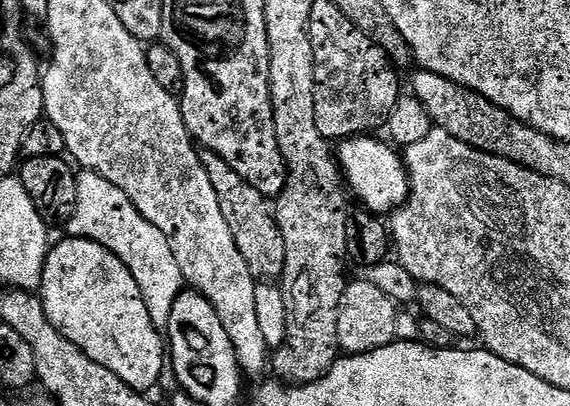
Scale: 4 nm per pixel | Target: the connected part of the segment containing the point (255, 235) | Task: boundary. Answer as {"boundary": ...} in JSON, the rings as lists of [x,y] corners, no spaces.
{"boundary":[[[202,150],[200,157],[204,169],[207,171],[208,180],[211,181],[212,188],[219,199],[220,212],[227,221],[227,226],[231,229],[231,234],[235,239],[236,248],[244,253],[251,251],[275,251],[283,252],[283,233],[279,233],[277,216],[270,200],[259,189],[254,189],[252,185],[247,185],[223,157],[215,153]]]}

